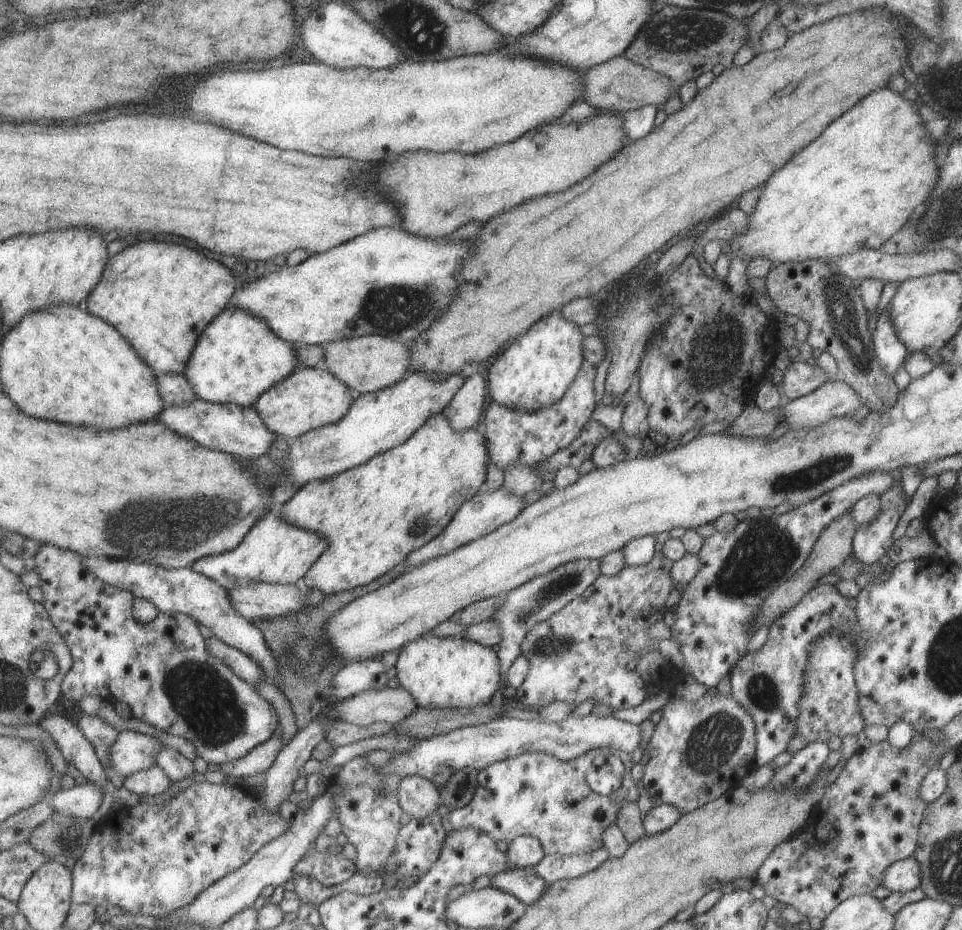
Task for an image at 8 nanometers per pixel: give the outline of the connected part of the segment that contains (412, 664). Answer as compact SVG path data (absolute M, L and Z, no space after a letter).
M429 634L407 644L396 662L400 686L417 702L418 708L469 709L492 701L499 686L499 662L490 647L460 636L441 638Z

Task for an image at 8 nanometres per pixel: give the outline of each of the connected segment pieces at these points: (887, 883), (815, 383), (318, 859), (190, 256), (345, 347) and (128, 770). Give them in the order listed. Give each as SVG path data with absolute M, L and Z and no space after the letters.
M913 857L893 862L881 876L881 886L889 892L909 892L920 887L919 864Z
M798 359L789 364L781 382L780 394L784 401L805 396L827 381L827 375L810 361L802 362Z
M315 850L313 855L305 857L297 864L294 876L309 874L327 887L339 886L351 880L358 873L356 862L345 856L343 852L334 854L329 851Z
M147 240L129 246L129 250L121 250L109 258L103 280L93 290L92 296L89 296L87 307L89 312L115 326L152 369L184 374L191 360L189 356L193 356L193 350L197 348L201 334L225 308L231 306L235 292L237 278L225 264L179 244Z
M367 335L353 337L327 343L325 368L331 371L339 380L344 381L350 388L354 388L360 394L380 392L394 386L411 375L411 350L387 336Z
M121 731L111 746L111 762L117 772L129 776L157 765L157 754L164 746L155 736L137 731Z

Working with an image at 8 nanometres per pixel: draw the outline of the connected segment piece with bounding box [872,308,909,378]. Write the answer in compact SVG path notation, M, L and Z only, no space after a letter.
M886 308L877 318L872 344L877 364L893 378L893 372L897 372L905 364L909 352L895 336L893 326L889 326L889 312Z

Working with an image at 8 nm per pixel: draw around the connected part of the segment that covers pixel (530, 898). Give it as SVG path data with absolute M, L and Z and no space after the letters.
M531 867L512 869L499 874L491 875L489 885L497 890L511 894L522 904L533 904L541 892L547 888L545 880L541 880Z

